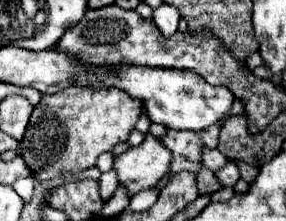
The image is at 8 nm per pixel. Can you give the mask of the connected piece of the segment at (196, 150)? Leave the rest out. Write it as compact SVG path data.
M219 121L219 125L211 125L211 129L203 129L203 133L187 133L187 131L167 129L163 139L159 139L173 155L167 175L175 175L179 171L199 173L203 167L201 165L203 145L207 145L209 149L217 147L221 125L223 125L223 121Z

